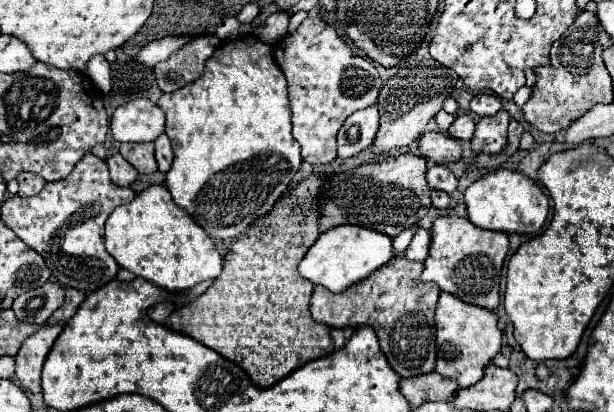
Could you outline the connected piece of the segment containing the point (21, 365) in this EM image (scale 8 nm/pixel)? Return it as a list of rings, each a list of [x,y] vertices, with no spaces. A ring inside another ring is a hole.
[[[46,325],[46,327],[40,327],[20,347],[20,351],[16,355],[16,377],[18,377],[18,383],[26,391],[40,393],[42,365],[46,361],[48,351],[54,345],[54,341],[62,333],[62,329],[64,329],[64,325]]]

